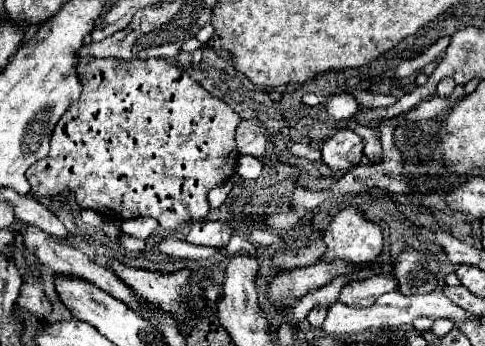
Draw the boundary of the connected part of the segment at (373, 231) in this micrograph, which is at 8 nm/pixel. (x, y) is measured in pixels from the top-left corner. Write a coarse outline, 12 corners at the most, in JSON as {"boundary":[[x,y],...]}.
{"boundary":[[348,207],[324,231],[326,263],[362,269],[382,253],[376,223]]}

